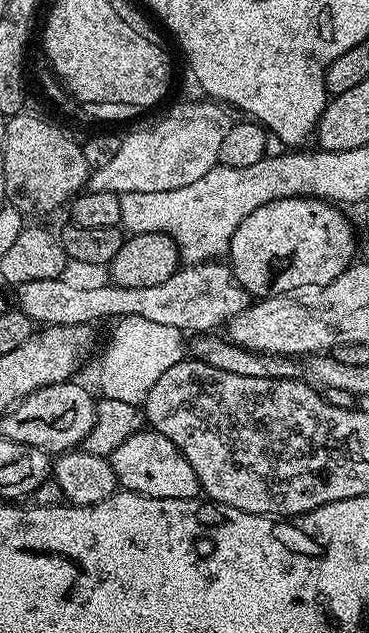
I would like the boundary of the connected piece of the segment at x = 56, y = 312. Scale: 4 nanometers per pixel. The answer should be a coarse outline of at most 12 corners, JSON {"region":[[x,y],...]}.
{"region":[[219,260],[165,284],[25,283],[17,309],[43,326],[132,314],[215,332],[249,304]]}

